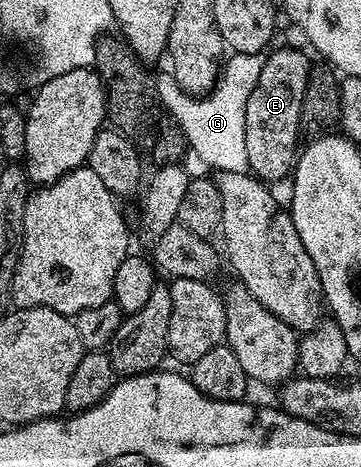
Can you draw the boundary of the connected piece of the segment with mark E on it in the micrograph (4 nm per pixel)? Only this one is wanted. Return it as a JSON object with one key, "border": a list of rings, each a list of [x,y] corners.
{"border":[[[282,47],[279,51],[273,51],[271,50],[265,56],[260,77],[257,78],[255,88],[248,96],[244,116],[244,144],[247,150],[248,171],[266,185],[273,185],[272,183],[284,178],[285,175],[287,178],[296,162],[296,156],[300,150],[298,130],[303,130],[304,127],[302,122],[304,89],[308,89],[308,77],[312,70],[312,63],[309,63],[300,52],[293,51],[290,47]]]}

